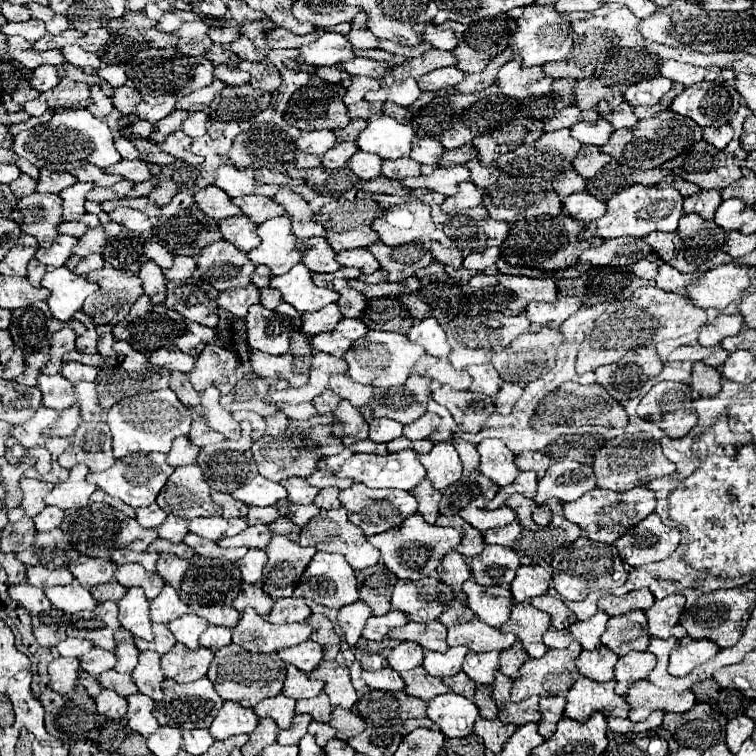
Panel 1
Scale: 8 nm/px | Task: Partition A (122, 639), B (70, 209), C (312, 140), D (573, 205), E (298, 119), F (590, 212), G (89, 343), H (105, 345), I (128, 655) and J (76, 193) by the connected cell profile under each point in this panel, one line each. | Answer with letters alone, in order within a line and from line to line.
A I
B J
C
D F
E
G
H

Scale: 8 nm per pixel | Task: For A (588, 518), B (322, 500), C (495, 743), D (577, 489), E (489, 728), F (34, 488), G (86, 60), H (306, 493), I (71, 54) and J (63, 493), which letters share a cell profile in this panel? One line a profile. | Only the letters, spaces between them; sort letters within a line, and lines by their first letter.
A
B
C E
D
F
G I
H
J

